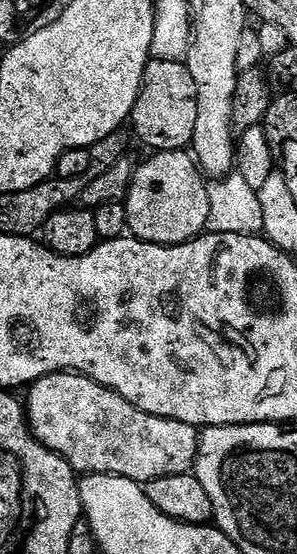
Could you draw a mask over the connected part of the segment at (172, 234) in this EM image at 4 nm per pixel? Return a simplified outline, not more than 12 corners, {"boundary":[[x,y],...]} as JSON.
{"boundary":[[159,151],[124,200],[129,234],[165,247],[206,231],[193,154]]}

